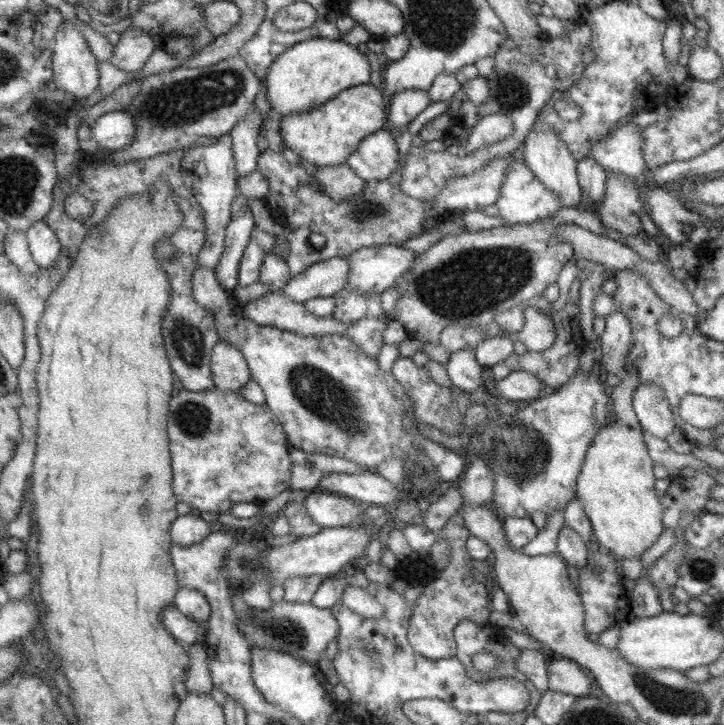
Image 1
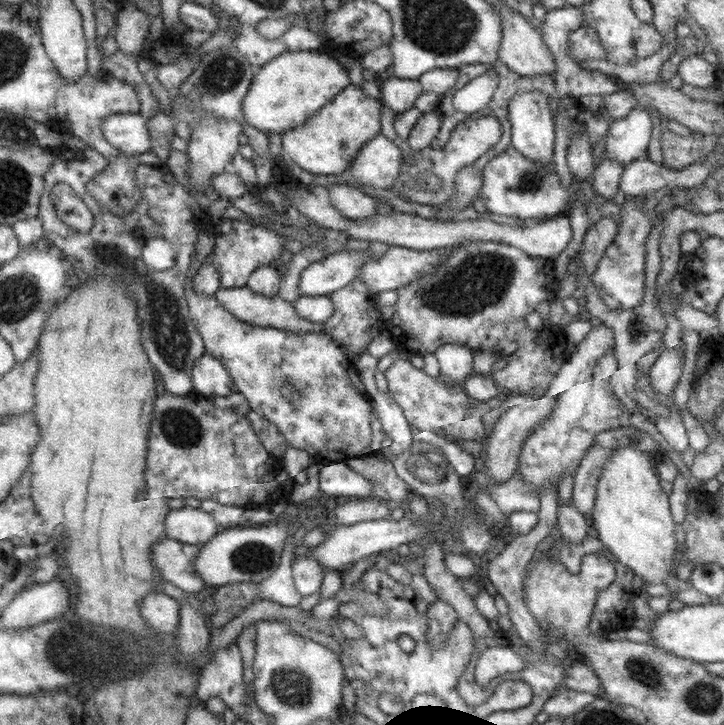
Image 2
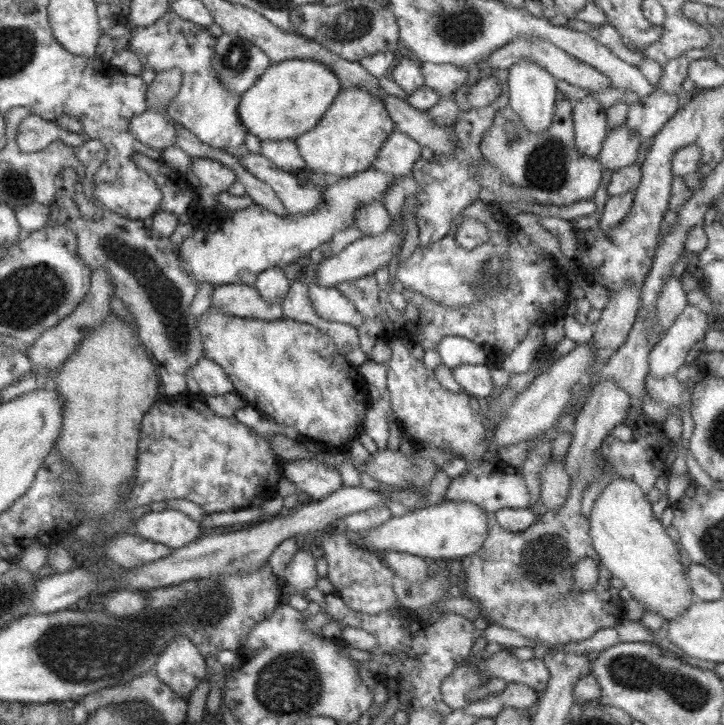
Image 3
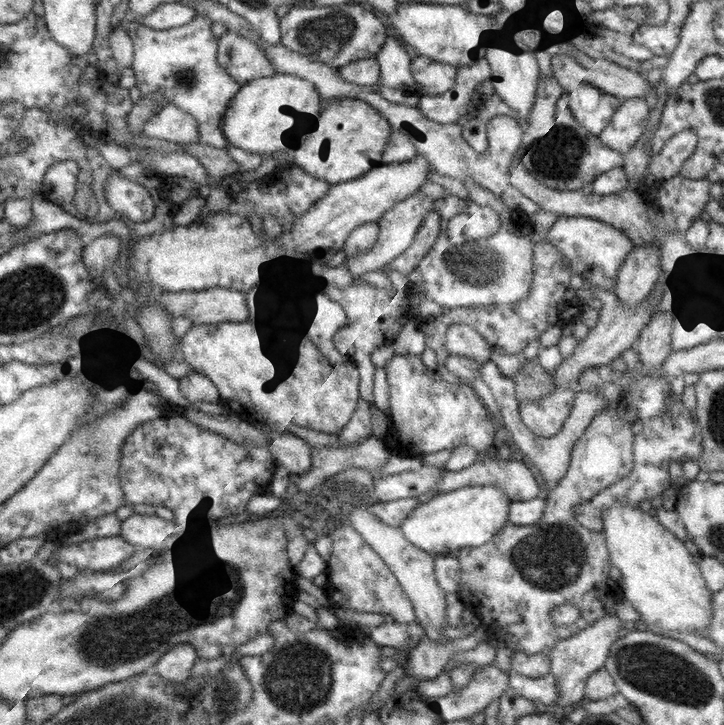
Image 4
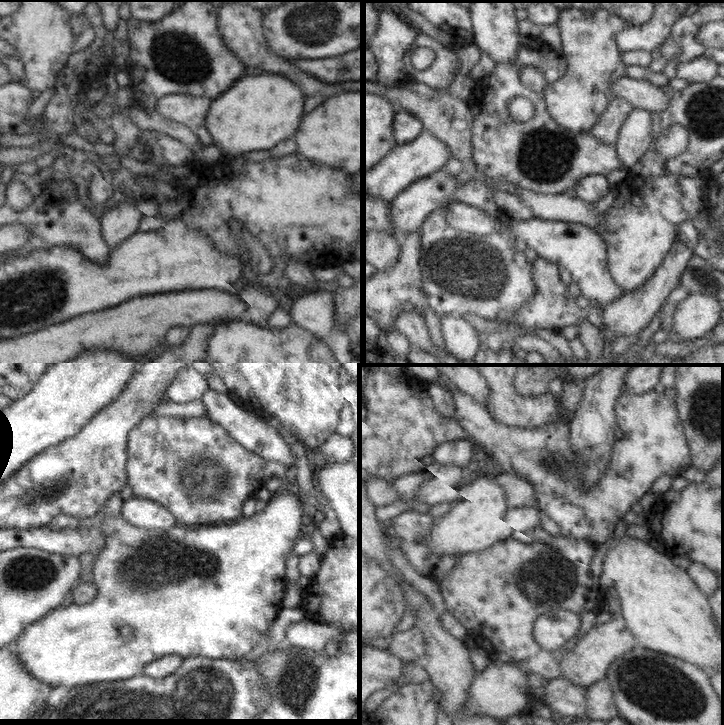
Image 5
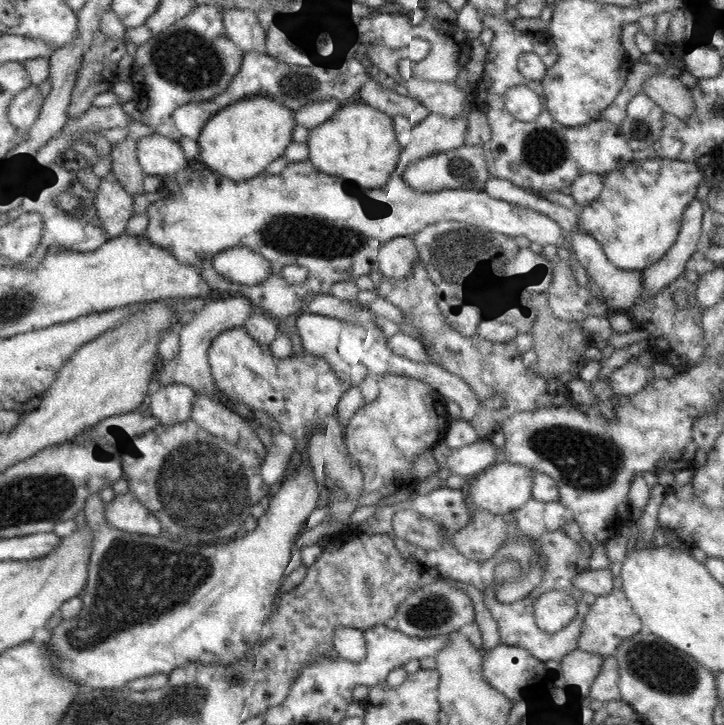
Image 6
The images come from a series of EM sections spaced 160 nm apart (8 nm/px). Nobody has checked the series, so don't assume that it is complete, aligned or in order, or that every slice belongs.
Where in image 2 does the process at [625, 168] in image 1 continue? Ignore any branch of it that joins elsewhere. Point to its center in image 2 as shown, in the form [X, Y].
[627, 140]

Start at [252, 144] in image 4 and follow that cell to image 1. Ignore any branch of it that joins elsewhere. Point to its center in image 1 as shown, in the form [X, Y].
[308, 74]

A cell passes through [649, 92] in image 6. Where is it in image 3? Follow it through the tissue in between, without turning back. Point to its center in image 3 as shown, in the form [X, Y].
[561, 66]

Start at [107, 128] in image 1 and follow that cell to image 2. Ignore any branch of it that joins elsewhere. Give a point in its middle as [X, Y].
[129, 134]

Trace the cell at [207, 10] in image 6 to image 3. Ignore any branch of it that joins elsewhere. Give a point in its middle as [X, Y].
[205, 106]

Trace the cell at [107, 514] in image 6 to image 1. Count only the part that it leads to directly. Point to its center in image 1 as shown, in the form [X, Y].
[186, 530]

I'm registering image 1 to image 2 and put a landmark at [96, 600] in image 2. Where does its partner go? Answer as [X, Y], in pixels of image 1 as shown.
[87, 603]

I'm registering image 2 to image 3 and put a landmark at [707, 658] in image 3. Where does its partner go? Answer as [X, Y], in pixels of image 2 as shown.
[716, 655]

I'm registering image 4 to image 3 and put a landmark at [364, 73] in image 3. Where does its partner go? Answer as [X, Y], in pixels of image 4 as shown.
[358, 79]

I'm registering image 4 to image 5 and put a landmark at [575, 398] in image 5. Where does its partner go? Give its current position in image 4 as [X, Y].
[591, 392]

